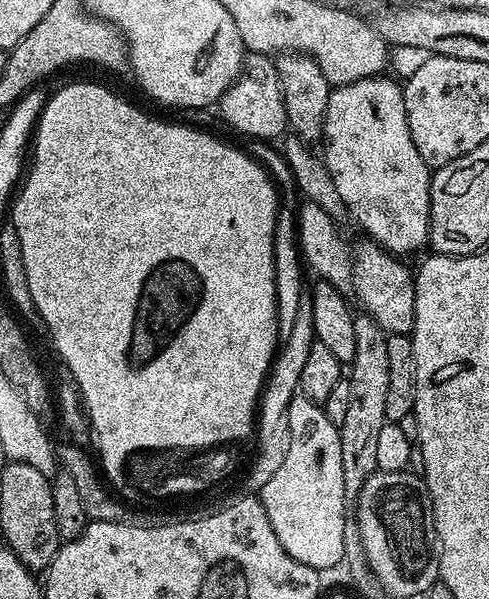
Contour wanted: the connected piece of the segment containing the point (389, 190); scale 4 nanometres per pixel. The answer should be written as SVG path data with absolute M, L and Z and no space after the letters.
M388 75L357 77L349 85L338 85L331 90L324 115L322 162L338 189L338 195L351 213L351 220L357 221L368 232L365 234L389 253L405 255L416 253L428 245L432 173L422 155L418 155L414 139L410 139L404 90L395 83Z

